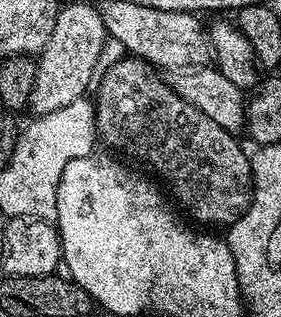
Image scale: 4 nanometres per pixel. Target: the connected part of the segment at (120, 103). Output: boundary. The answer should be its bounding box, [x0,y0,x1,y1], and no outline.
[95,56,253,228]

